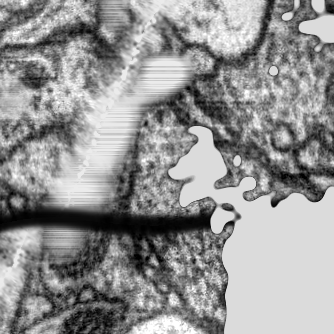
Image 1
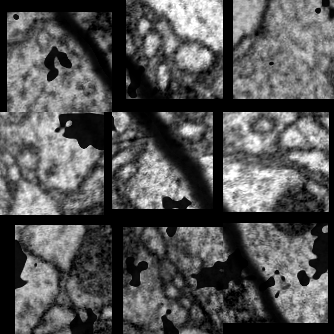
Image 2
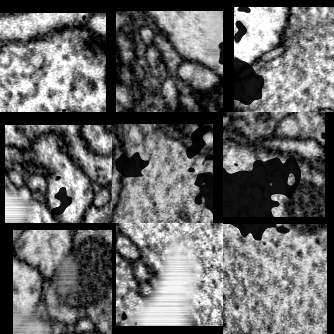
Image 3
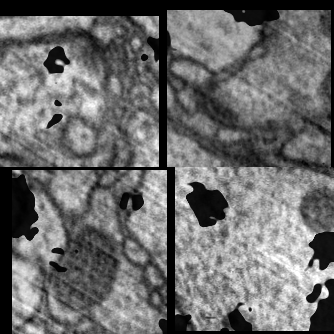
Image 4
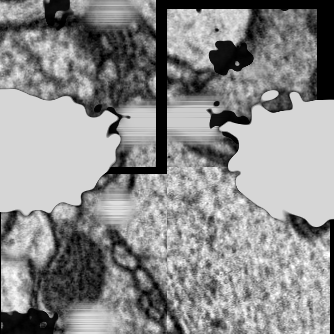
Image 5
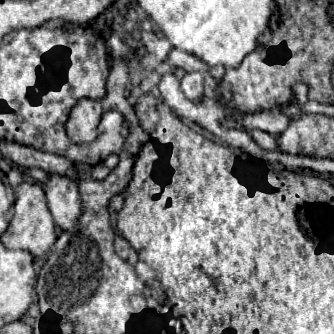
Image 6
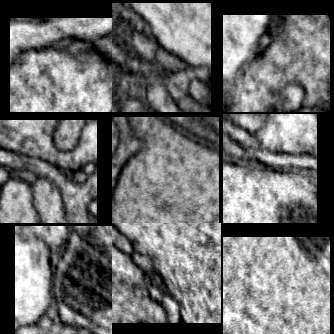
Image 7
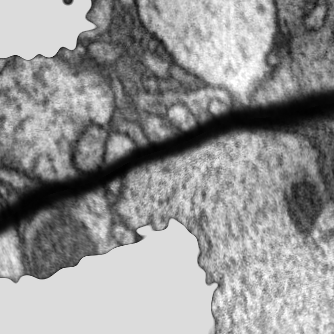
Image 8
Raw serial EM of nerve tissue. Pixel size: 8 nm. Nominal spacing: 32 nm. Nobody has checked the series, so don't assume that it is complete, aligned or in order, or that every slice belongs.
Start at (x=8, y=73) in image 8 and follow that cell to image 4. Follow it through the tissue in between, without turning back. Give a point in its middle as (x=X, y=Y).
(x=23, y=98)

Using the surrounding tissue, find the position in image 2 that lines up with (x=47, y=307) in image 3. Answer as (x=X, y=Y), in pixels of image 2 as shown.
(x=68, y=296)

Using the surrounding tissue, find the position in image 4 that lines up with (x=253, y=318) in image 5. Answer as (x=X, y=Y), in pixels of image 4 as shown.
(x=264, y=315)

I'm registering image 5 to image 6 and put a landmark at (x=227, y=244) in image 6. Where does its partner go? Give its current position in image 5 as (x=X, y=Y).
(x=223, y=243)

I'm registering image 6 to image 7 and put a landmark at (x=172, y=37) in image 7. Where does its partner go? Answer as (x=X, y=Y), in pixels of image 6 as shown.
(x=185, y=37)

